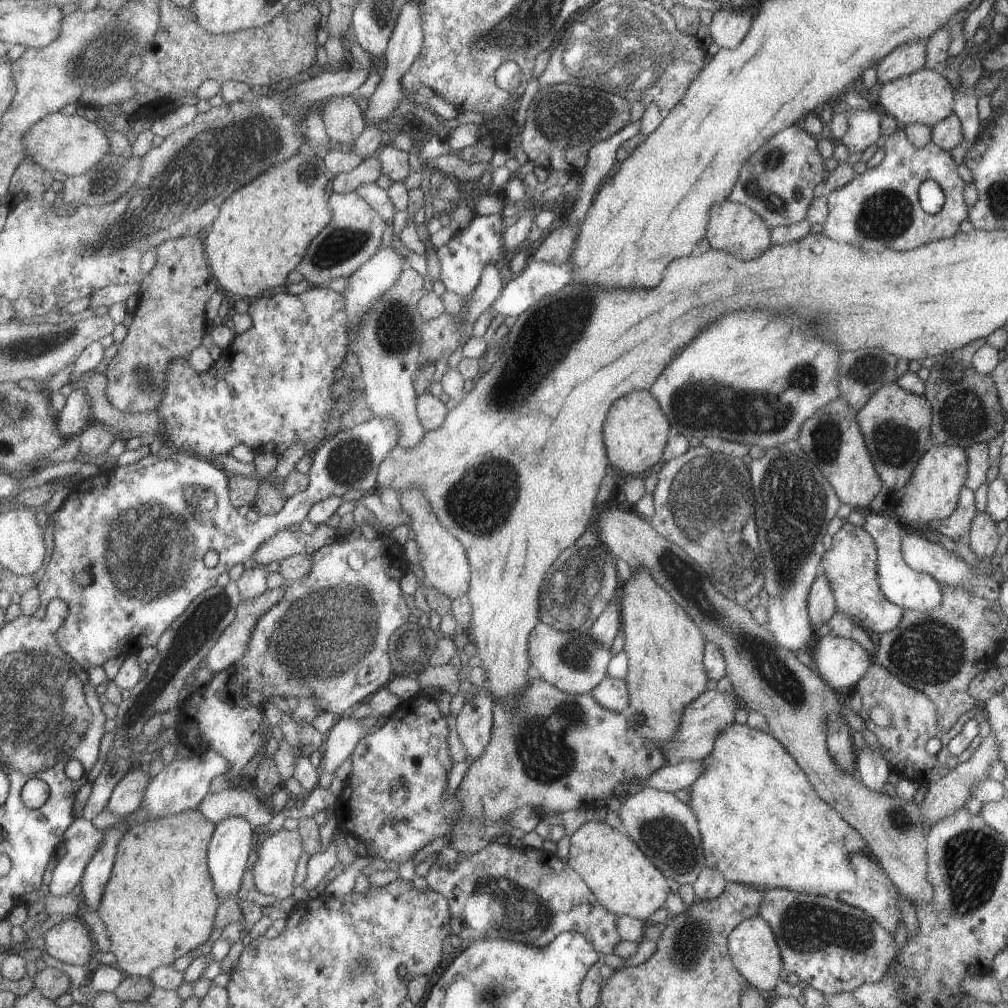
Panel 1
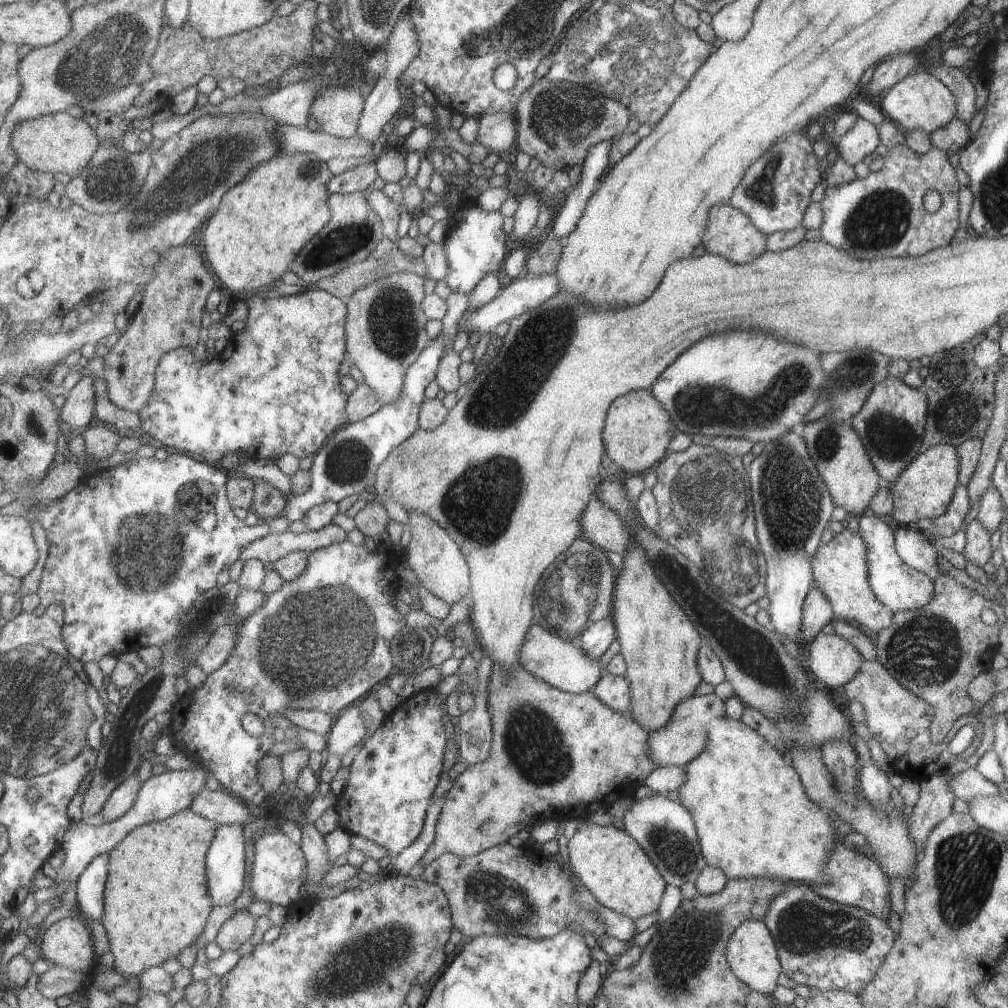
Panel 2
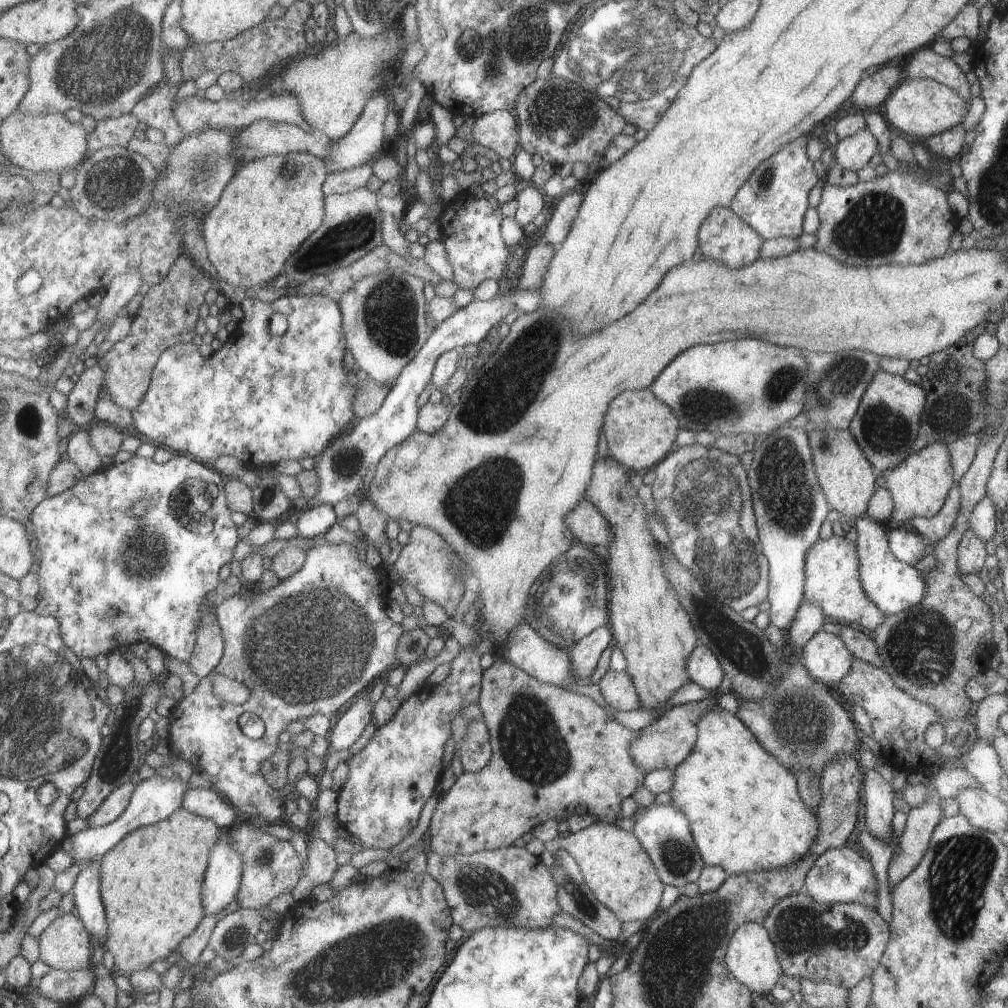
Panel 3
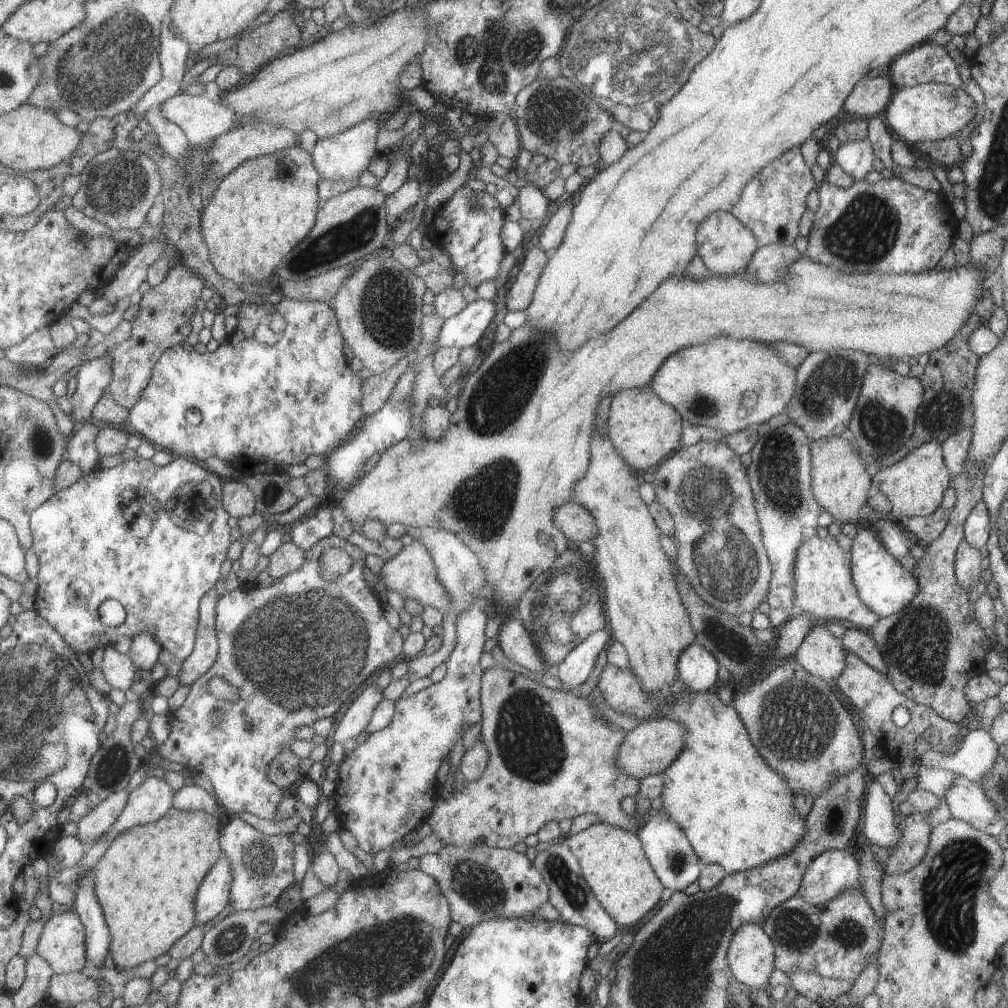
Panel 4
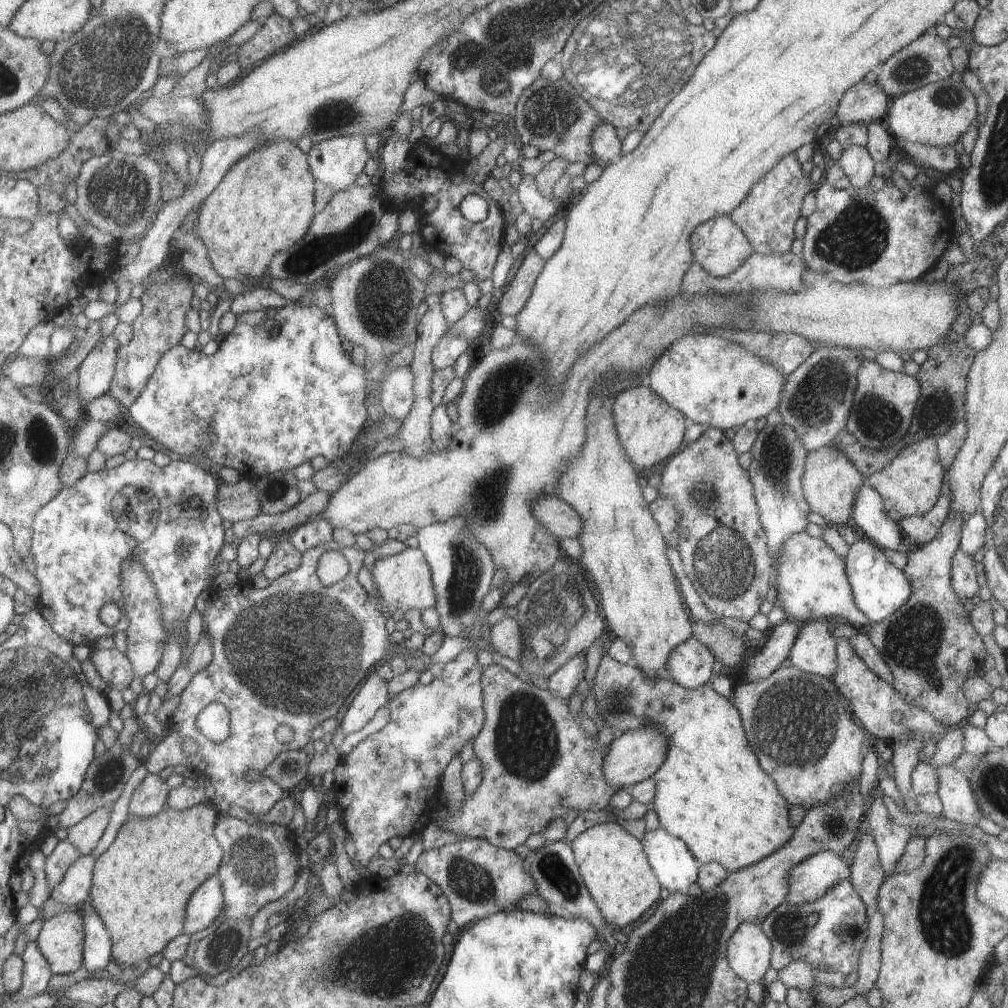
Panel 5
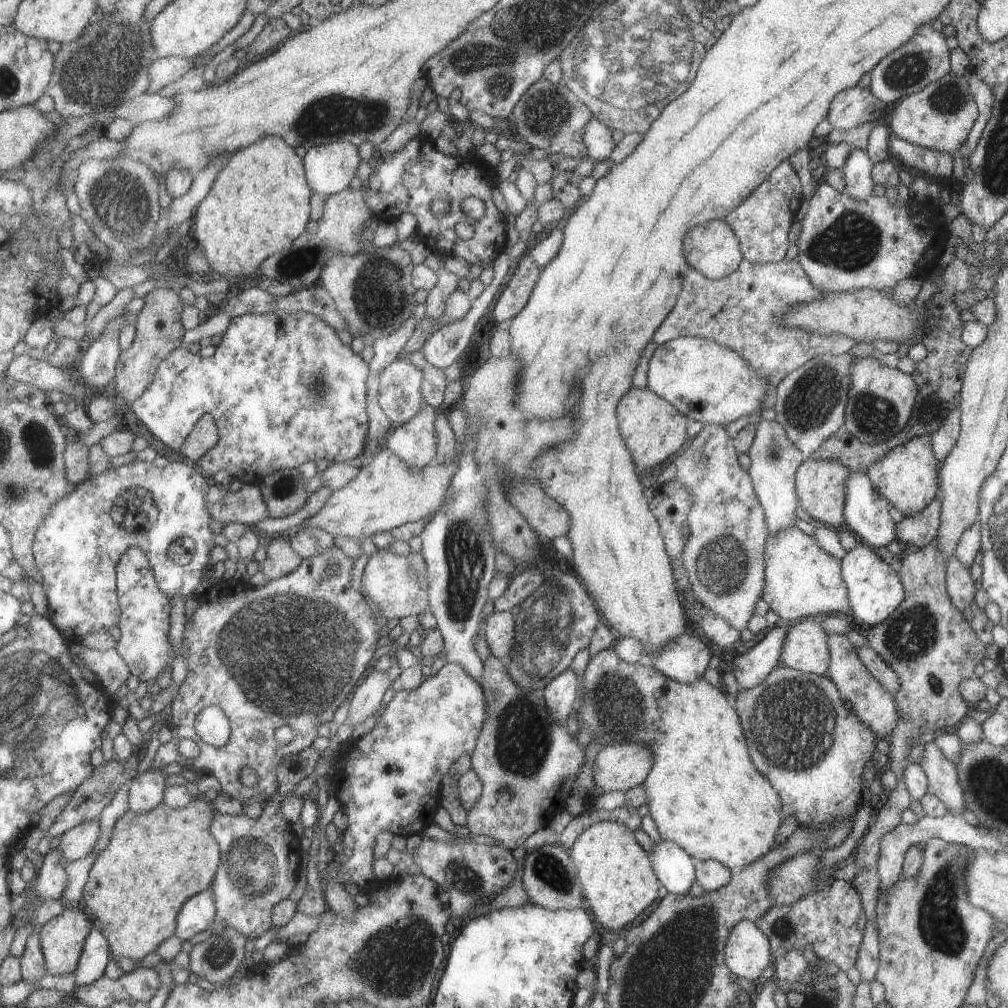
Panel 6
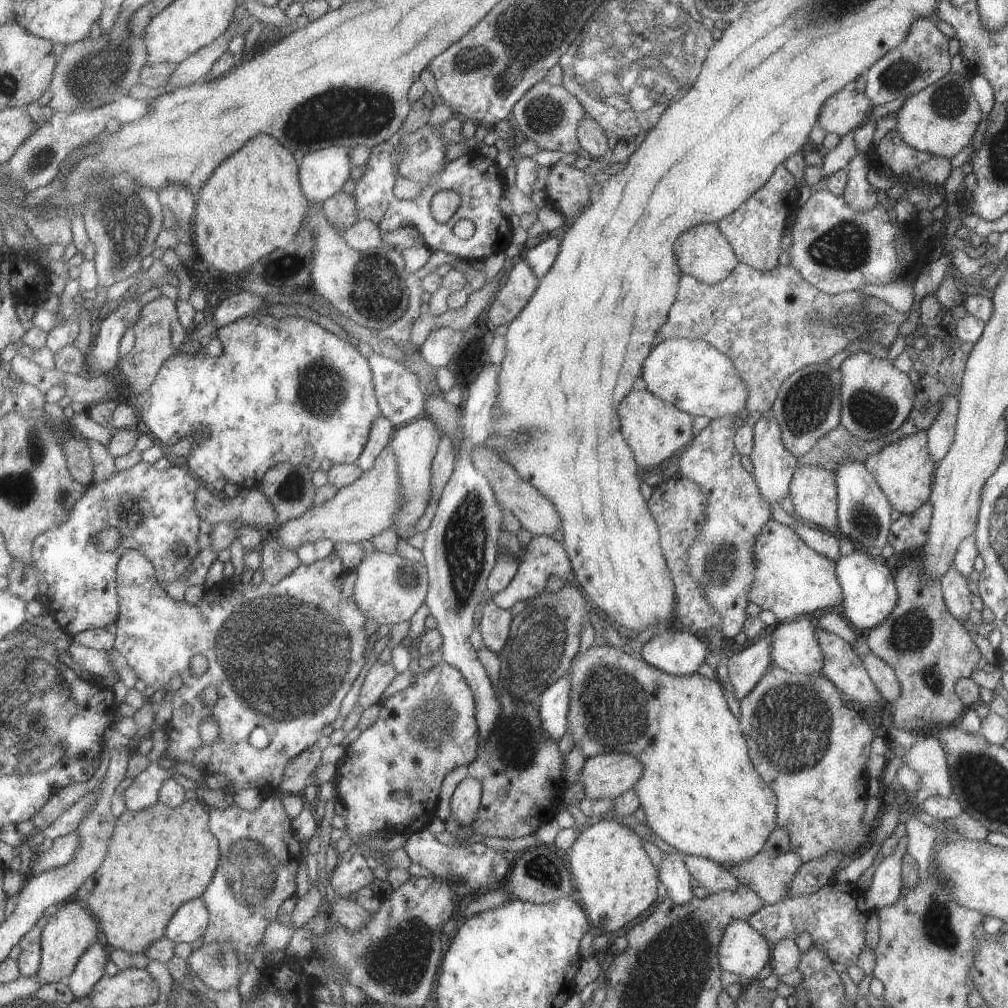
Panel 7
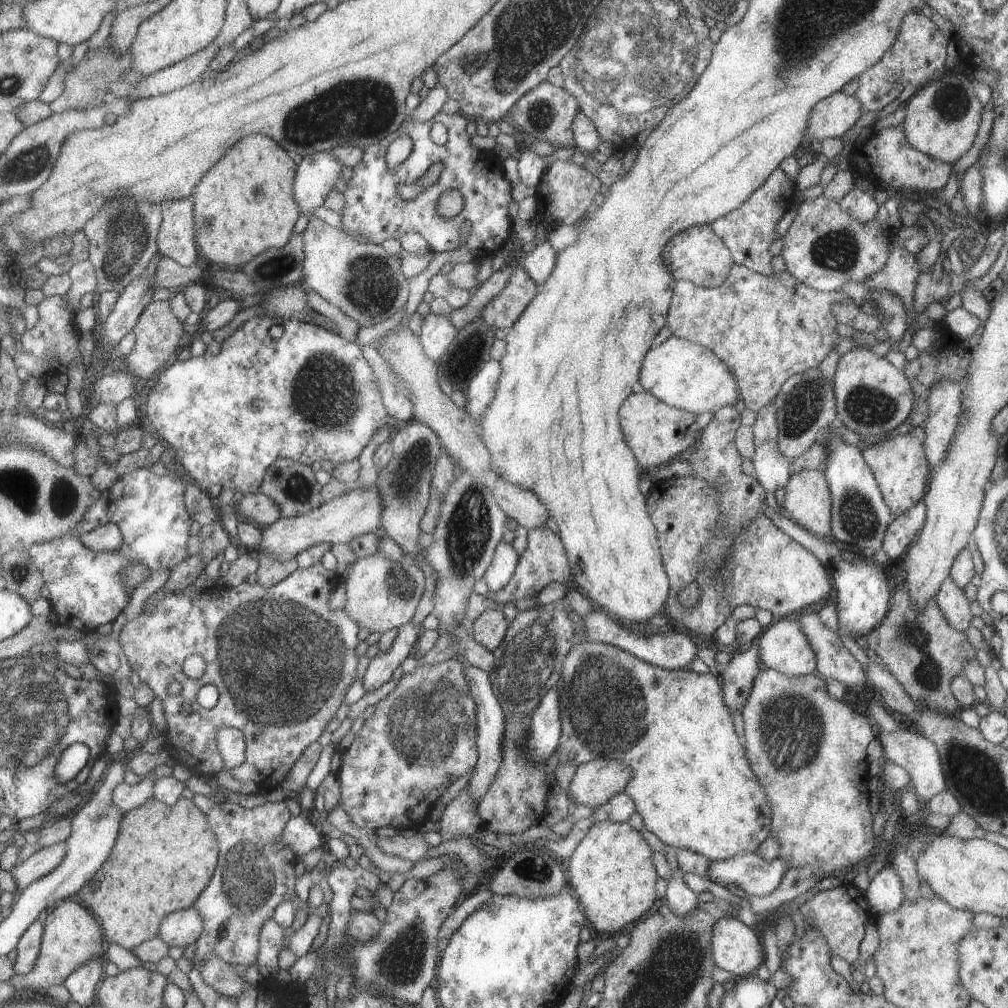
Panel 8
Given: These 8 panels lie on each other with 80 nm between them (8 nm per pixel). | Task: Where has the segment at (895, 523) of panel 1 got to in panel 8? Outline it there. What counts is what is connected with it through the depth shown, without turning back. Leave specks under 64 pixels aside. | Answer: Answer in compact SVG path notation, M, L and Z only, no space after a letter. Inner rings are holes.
M838 558L834 560L833 572L831 572L836 597L837 631L859 641L862 641L866 634L879 624L889 606L889 590L882 566L869 560L862 561L861 564L861 566L854 565Z

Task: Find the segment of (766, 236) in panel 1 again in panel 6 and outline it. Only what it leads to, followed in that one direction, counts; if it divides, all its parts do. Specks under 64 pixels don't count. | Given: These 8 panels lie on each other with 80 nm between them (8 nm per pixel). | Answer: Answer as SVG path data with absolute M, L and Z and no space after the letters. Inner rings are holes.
M714 220L693 226L683 238L683 254L689 269L700 272L705 278L717 280L733 272L742 259L733 231L723 222Z

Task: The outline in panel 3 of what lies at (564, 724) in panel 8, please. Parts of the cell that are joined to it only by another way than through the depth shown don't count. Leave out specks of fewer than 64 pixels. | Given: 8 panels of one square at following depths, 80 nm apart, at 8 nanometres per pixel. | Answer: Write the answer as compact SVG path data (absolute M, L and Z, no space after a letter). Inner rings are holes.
M695 646L684 662L684 669L690 682L716 693L723 672L719 661L706 646ZM607 669L597 685L604 702L611 708L630 711L641 707L634 684L626 671ZM718 704L711 705L692 723L696 728L696 737L689 754L686 754L685 758L672 769L673 780L669 796L671 797L670 804L685 815L686 821L689 823L689 832L704 864L710 867L720 866L728 875L734 875L784 867L804 857L804 854L808 853L809 843L815 838L818 824L812 811L798 798L796 778L793 774L783 768L768 752L765 752L764 748L761 748L761 745L755 740L749 729L734 714L728 713Z

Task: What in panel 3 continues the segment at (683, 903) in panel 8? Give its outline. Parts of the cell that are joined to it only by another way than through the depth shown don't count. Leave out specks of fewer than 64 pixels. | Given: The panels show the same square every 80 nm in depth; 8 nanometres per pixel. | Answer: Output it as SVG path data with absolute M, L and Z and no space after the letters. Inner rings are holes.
M651 803L647 808L638 808L625 825L641 843L642 849L647 853L659 880L664 885L675 886L681 891L687 882L696 882L705 864L696 850L685 815L673 805Z

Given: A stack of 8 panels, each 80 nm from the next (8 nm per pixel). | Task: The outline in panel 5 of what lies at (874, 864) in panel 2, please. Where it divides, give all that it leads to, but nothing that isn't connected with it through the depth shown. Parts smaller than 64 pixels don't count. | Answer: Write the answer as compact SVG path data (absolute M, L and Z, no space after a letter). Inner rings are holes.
M819 851L798 862L786 874L788 893L784 902L798 905L821 896L833 883L847 879L850 866L840 855Z

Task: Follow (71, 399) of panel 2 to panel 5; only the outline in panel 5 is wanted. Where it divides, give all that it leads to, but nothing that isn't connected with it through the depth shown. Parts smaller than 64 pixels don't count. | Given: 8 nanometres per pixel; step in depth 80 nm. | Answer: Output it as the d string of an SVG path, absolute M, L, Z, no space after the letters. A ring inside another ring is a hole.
M114 334L106 335L79 365L77 393L82 409L87 410L92 400L109 394L120 361L120 345Z

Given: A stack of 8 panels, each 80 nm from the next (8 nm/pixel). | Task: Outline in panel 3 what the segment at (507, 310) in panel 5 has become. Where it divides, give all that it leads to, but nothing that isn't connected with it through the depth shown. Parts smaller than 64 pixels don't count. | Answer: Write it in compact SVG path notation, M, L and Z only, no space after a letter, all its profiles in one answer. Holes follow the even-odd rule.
M539 241L527 250L525 260L522 263L522 275L519 276L516 288L520 290L539 289L555 248L545 242Z

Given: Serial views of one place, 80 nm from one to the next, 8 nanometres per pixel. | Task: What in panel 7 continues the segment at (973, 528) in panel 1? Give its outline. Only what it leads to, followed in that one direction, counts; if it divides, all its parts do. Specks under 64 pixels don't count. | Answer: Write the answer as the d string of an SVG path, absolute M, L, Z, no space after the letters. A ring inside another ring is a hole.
M953 564L939 580L941 596L947 612L963 625L972 610L968 580L963 579L956 572Z

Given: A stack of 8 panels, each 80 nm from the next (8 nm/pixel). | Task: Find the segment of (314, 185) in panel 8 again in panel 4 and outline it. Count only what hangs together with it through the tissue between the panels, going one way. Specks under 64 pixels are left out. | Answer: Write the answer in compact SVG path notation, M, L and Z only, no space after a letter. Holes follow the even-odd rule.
M375 114L338 135L317 139L312 155L320 178L332 181L349 181L359 177L371 159L378 154L374 140L380 121L381 119Z

